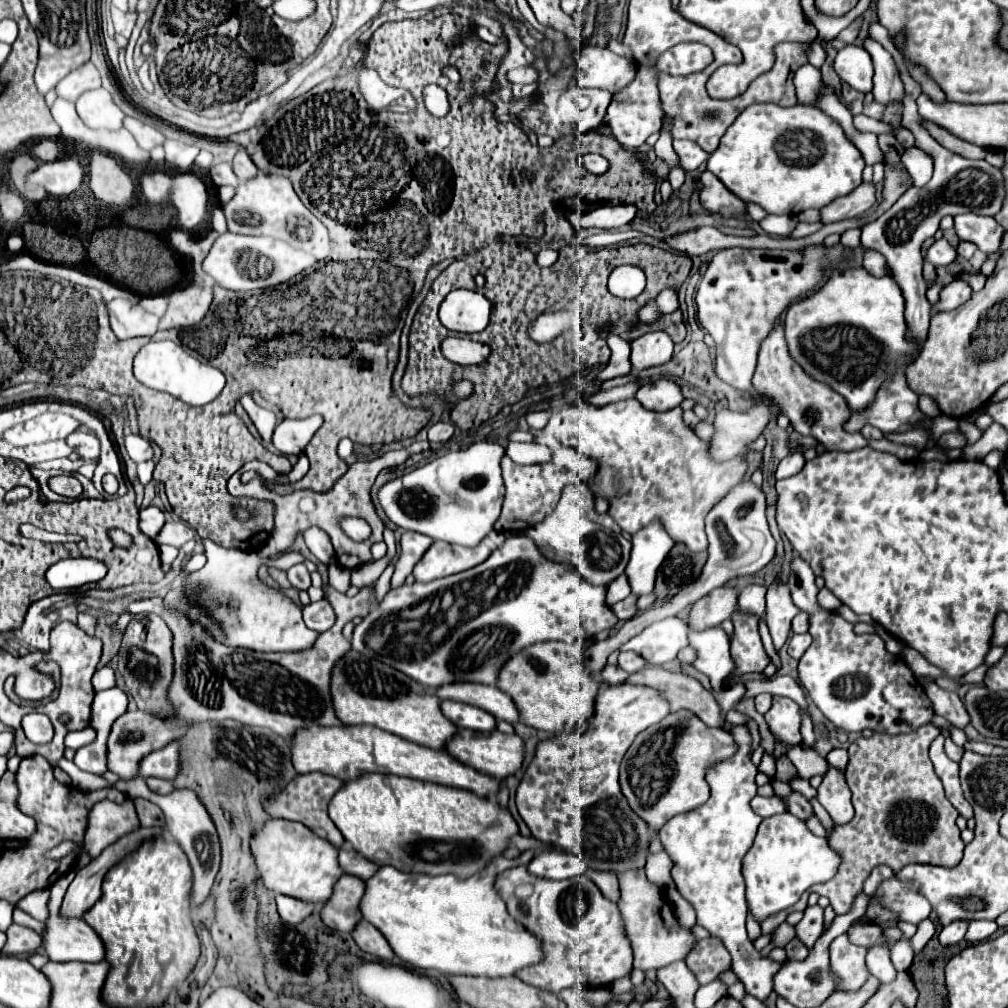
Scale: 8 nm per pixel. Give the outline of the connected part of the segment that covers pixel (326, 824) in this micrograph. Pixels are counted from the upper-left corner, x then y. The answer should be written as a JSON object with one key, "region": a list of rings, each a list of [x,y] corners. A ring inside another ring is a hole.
{"region":[[[305,773],[305,775],[297,775],[295,781],[289,781],[287,787],[283,789],[283,793],[265,795],[261,799],[261,803],[263,803],[263,809],[269,817],[299,821],[305,827],[309,827],[315,835],[319,835],[321,839],[329,841],[335,847],[341,847],[345,839],[343,839],[341,831],[335,827],[335,823],[329,819],[327,805],[333,799],[333,795],[339,791],[339,787],[343,787],[343,785],[345,785],[345,781],[339,781],[337,777],[325,775],[325,773]]]}

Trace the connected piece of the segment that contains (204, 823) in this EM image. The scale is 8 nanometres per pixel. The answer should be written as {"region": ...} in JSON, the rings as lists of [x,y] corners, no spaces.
{"region":[[[137,777],[133,781],[115,781],[111,787],[119,789],[121,793],[125,793],[129,797],[149,799],[155,805],[161,807],[161,811],[165,815],[165,823],[167,823],[167,833],[185,851],[185,855],[189,859],[189,865],[193,869],[193,895],[195,895],[195,903],[203,903],[205,897],[211,893],[215,875],[219,871],[221,851],[219,851],[219,837],[215,833],[215,825],[211,825],[211,817],[205,813],[201,801],[197,801],[195,793],[183,789],[183,791],[173,791],[169,795],[157,795],[157,793],[151,793],[147,789],[147,783],[145,783],[143,777]]]}

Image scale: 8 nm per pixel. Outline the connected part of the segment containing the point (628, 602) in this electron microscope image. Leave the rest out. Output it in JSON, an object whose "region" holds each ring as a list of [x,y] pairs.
{"region":[[[631,593],[627,599],[615,603],[615,605],[613,605],[613,611],[615,611],[615,615],[617,615],[621,621],[631,619],[633,615],[637,615],[637,595]]]}

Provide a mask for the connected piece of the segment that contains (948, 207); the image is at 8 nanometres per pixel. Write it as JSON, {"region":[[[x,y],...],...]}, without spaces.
{"region":[[[873,23],[869,29],[870,36],[892,54],[899,76],[905,85],[905,99],[903,99],[903,127],[907,127],[915,135],[915,147],[931,153],[935,159],[935,171],[933,177],[927,185],[923,187],[911,187],[907,189],[899,201],[883,213],[877,221],[869,223],[863,227],[861,235],[861,245],[879,251],[889,267],[893,269],[893,277],[897,285],[901,287],[903,299],[905,299],[905,321],[907,321],[907,341],[913,343],[917,349],[923,347],[927,329],[929,329],[929,319],[931,319],[931,303],[925,297],[925,281],[921,275],[921,245],[925,239],[933,237],[935,231],[939,229],[939,223],[945,215],[961,215],[961,213],[979,213],[979,215],[995,215],[1001,205],[1003,205],[1003,175],[997,167],[989,165],[987,161],[971,161],[963,159],[949,149],[943,149],[921,125],[921,117],[917,113],[915,99],[921,95],[921,85],[909,75],[902,54],[896,49],[889,39],[888,31],[879,23]]]}

